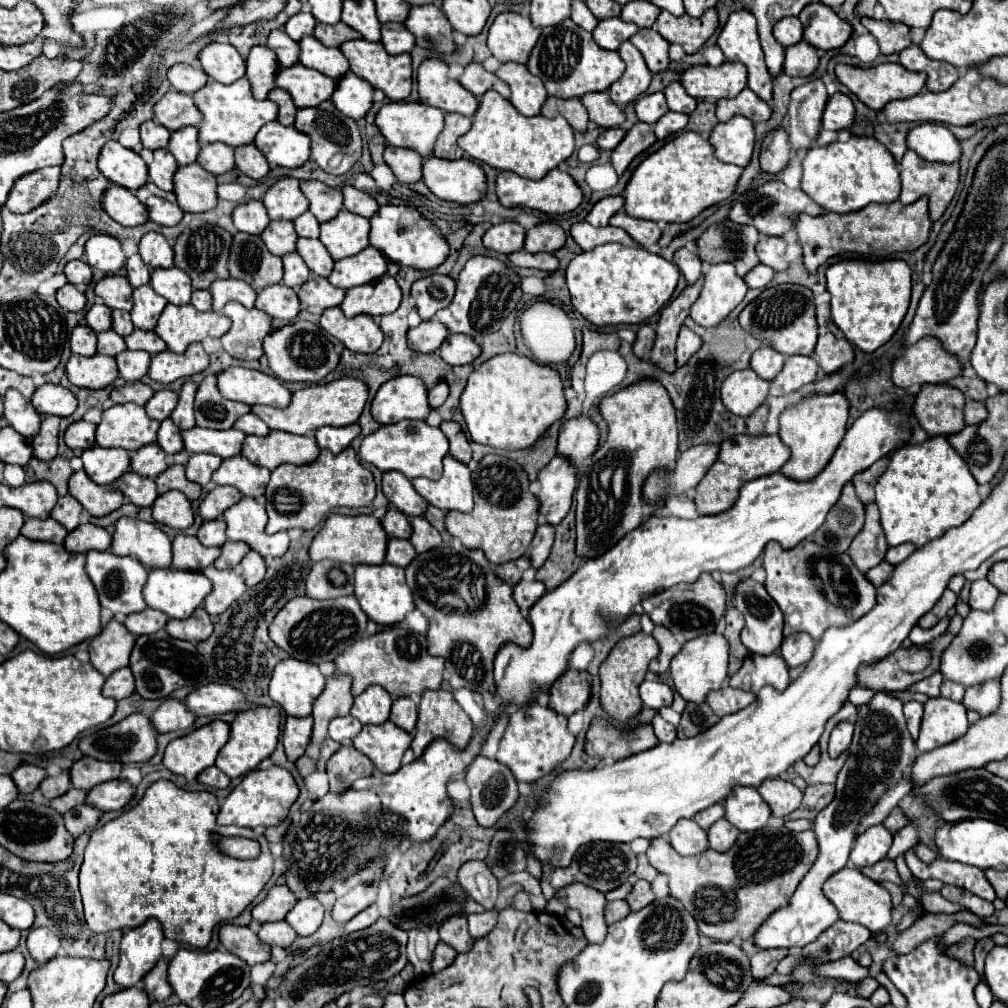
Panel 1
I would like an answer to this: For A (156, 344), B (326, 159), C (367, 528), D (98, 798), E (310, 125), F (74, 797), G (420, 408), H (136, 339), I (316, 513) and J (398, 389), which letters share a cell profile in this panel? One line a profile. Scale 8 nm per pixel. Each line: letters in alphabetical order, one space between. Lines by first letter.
A H
B E
C
D
F
G J
I

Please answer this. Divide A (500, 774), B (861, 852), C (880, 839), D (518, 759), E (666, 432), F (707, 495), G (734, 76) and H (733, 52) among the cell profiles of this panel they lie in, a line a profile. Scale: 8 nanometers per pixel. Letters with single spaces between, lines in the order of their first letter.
A
B C
D
E
F
G
H

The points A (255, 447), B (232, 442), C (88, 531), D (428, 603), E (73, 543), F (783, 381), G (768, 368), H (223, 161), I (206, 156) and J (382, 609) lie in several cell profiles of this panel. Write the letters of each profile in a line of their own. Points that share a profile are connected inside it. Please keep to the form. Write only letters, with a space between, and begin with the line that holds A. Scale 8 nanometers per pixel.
A
B
C E
D
F
G
H I
J

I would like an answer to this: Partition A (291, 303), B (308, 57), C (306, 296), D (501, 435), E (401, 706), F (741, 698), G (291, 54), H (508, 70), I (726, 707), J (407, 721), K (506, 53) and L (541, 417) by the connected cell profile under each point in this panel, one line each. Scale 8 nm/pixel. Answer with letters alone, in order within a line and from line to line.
A
B
C
D L
E J
F I
G
H
K

